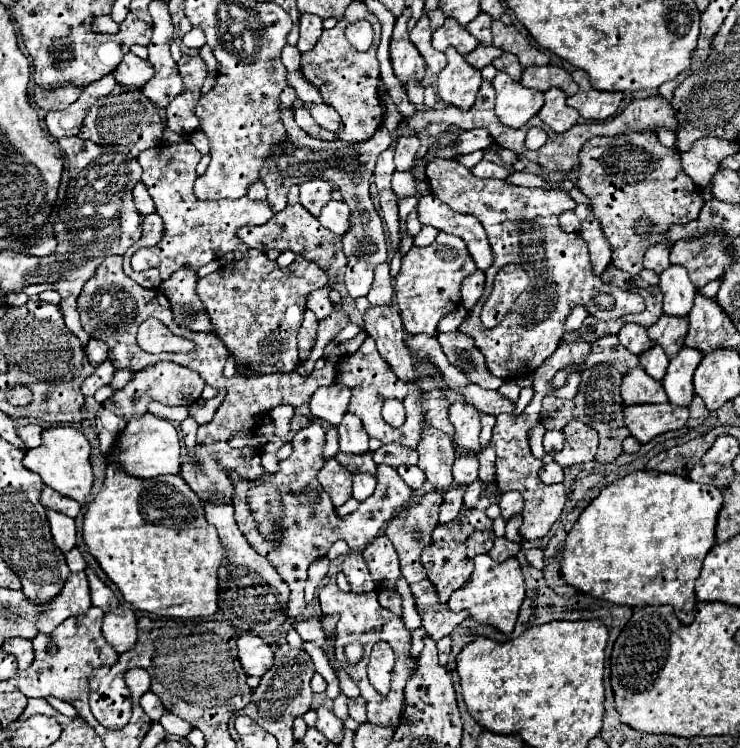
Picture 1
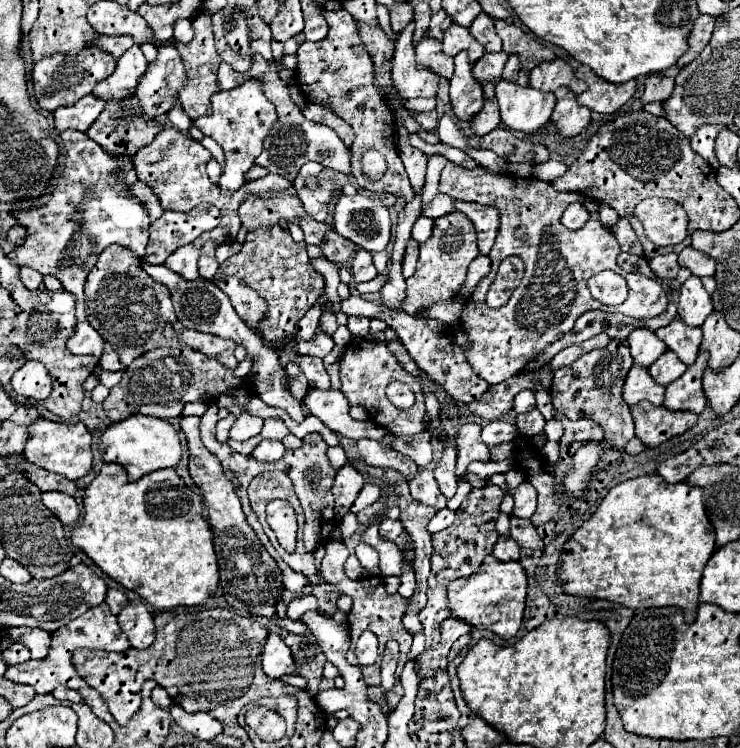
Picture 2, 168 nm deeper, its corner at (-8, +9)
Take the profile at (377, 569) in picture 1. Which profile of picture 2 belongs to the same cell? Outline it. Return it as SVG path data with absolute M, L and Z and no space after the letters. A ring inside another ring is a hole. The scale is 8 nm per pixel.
M390 518L382 520L382 524L380 524L380 536L384 540L392 540L394 542L400 532L404 532L404 526L402 526L400 520L390 520Z

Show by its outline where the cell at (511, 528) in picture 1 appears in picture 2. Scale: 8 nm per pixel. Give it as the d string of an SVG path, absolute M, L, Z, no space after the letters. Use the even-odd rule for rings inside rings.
M512 518L510 520L512 524L512 530L510 530L510 536L522 546L522 548L532 548L532 550L542 550L544 548L544 542L542 538L538 536L534 524L530 524L530 520L516 520Z

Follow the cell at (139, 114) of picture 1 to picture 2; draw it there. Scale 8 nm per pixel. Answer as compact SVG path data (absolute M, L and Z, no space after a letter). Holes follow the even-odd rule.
M128 96L120 102L108 102L98 116L98 120L92 124L92 128L86 132L88 138L92 138L96 144L100 144L108 154L112 156L134 156L140 148L148 146L156 134L162 130L160 124L156 122L146 122L142 116L142 108L134 96Z

